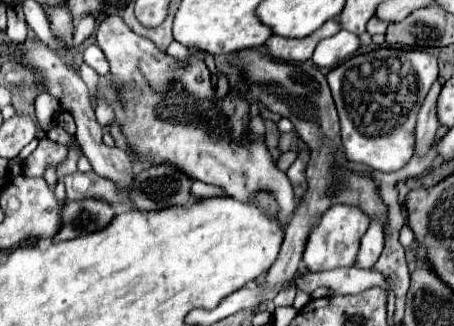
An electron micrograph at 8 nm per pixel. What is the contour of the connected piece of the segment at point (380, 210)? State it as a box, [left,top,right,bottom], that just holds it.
[237,50,389,286]

